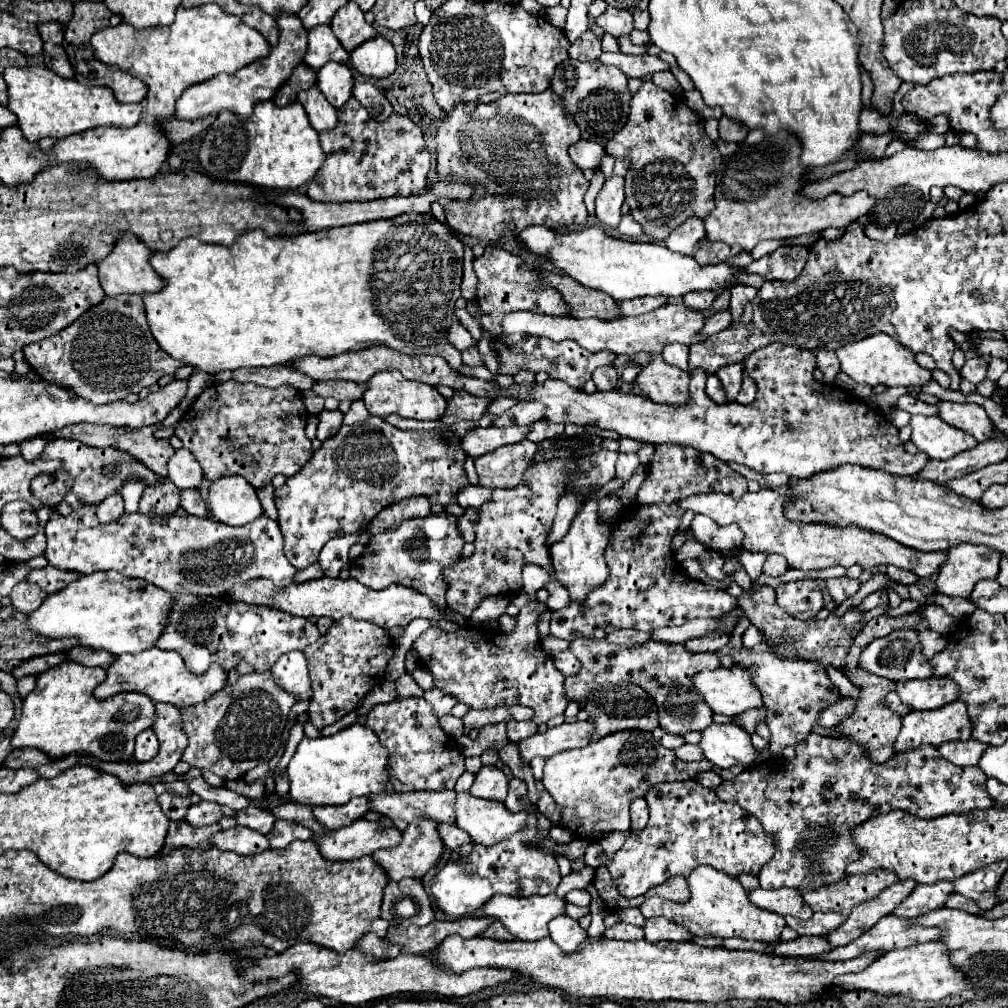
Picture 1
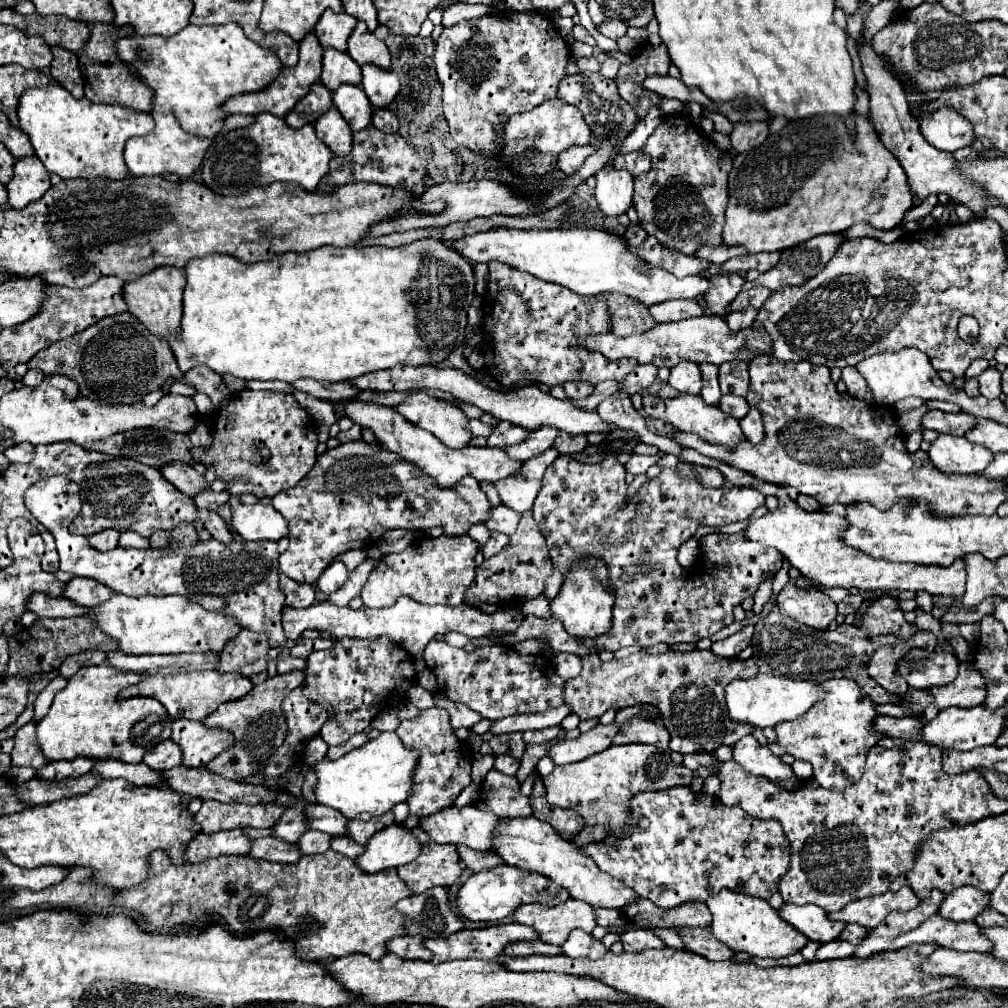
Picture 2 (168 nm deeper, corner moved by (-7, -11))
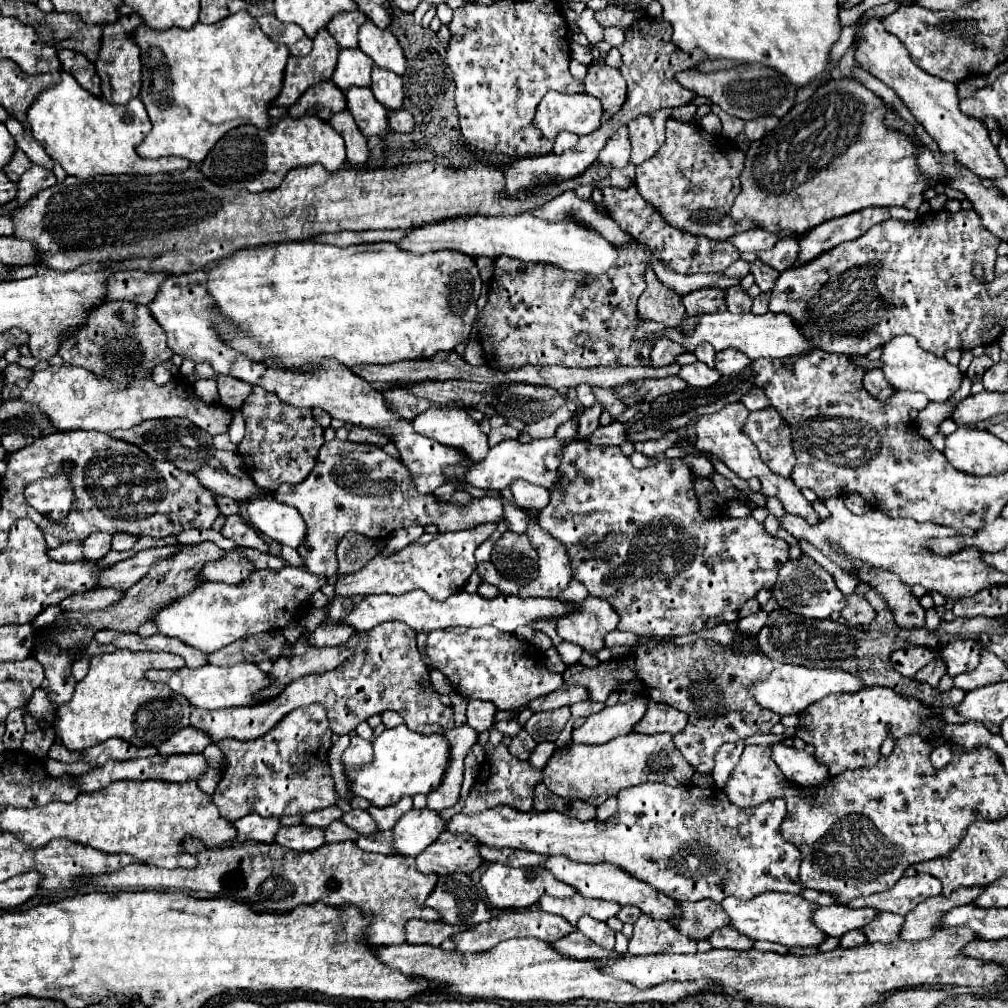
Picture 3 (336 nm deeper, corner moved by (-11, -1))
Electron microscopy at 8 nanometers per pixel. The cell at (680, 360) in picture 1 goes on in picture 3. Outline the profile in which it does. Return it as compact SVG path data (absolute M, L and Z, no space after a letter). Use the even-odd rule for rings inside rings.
M693 363L693 365L683 365L681 371L679 371L679 377L685 379L691 387L697 387L697 389L705 389L705 387L711 387L719 381L721 373L717 369L711 369L707 367L705 363Z

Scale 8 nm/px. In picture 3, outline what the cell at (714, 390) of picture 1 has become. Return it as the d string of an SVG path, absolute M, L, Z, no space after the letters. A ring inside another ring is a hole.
M751 389L747 395L743 395L741 403L749 409L749 411L759 411L759 409L767 409L771 407L771 401L765 397L765 393L761 389Z

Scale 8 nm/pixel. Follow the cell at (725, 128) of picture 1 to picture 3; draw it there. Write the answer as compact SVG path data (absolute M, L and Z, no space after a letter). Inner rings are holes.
M759 117L759 119L753 119L753 121L747 121L745 125L745 135L751 139L751 141L757 141L761 139L765 133L773 131L777 127L777 117Z

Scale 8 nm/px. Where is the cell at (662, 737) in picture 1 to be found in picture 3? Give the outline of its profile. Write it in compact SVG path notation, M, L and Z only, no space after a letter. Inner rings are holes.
M735 741L735 743L723 743L715 755L715 767L713 767L713 779L715 785L721 787L725 785L729 773L733 771L733 767L739 763L739 757L743 753L745 743L743 741Z

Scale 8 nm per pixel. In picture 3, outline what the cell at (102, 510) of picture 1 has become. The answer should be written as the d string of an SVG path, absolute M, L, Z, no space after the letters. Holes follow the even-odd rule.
M93 533L83 541L83 553L87 561L99 561L111 551L111 535L109 533Z

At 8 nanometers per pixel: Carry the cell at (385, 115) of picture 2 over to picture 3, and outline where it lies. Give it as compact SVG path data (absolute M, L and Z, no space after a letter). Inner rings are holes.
M399 109L399 111L389 111L389 127L397 133L411 133L413 131L413 117L409 111Z

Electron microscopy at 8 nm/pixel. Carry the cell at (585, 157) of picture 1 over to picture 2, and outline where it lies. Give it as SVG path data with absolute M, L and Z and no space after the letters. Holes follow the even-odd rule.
M585 145L585 147L571 147L571 149L567 149L567 151L563 151L561 155L559 155L559 169L563 171L563 173L567 173L567 175L573 175L575 171L579 171L581 169L581 165L583 165L583 161L589 157L589 155L593 155L595 153L595 147L591 147L591 145Z

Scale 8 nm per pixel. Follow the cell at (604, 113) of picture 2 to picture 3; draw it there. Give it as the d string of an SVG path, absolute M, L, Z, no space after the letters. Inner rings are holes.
M595 61L589 65L583 83L585 91L603 103L603 111L607 115L615 115L625 103L625 93L627 93L625 79L621 77L619 69L613 69L603 61Z

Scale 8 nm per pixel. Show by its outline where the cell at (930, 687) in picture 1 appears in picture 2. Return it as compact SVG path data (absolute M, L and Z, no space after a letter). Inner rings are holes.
M963 663L959 667L959 675L953 683L943 685L943 687L931 687L929 693L935 697L937 709L947 709L947 707L977 707L985 699L985 679L981 673L969 665Z

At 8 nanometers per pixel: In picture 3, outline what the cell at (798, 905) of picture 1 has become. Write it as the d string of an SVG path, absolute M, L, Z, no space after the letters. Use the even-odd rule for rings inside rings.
M829 905L819 907L813 913L815 925L825 931L829 937L843 937L853 929L863 929L881 913L879 909L851 909L847 905Z

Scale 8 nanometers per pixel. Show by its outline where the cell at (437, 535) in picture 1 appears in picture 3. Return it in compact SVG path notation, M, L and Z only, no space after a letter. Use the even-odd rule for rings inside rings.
M481 523L473 529L455 531L455 533L441 533L435 541L427 545L411 543L405 549L393 553L393 555L375 555L369 559L359 571L353 573L337 573L335 583L335 595L341 597L353 597L359 595L401 595L413 589L423 589L429 597L435 601L445 601L449 595L463 591L467 579L475 571L475 549L491 537L491 533L497 529L497 523Z

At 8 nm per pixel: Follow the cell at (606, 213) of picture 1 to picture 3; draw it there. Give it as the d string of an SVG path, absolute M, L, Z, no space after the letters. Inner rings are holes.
M621 125L613 137L609 137L605 149L599 153L599 161L605 165L611 165L613 169L623 169L629 165L629 153L631 153L631 143L629 143L629 129L627 125Z

